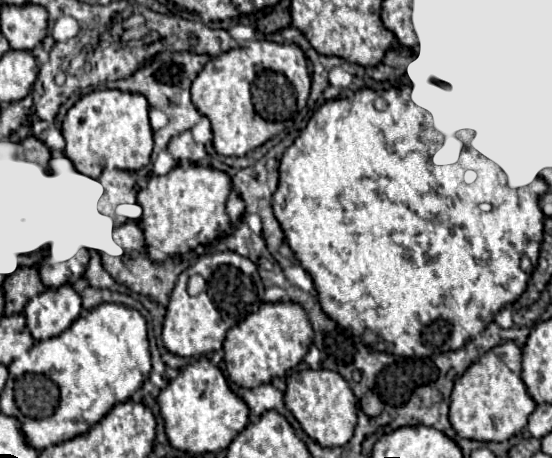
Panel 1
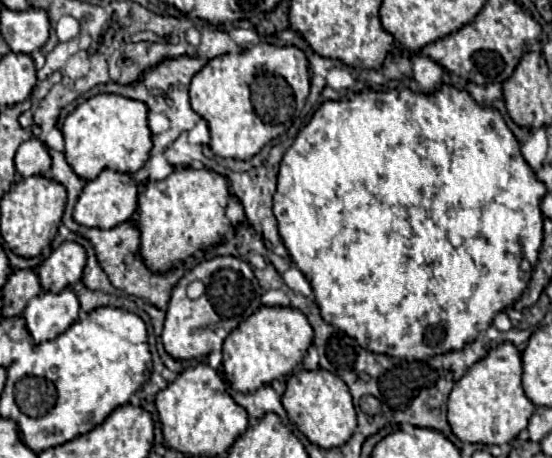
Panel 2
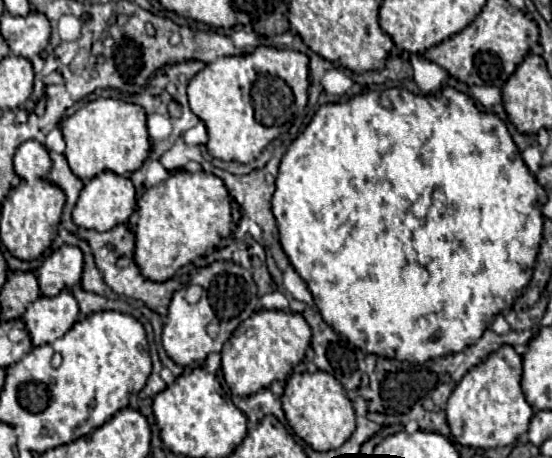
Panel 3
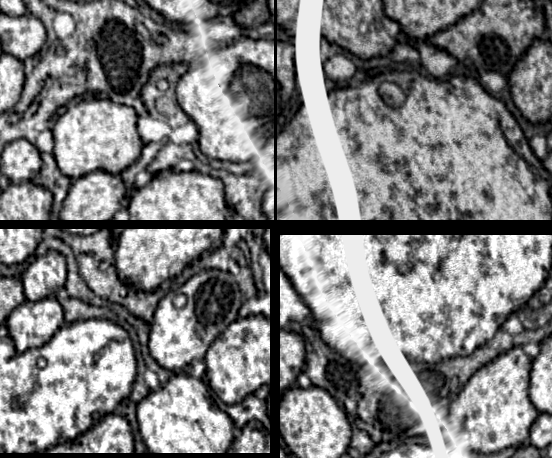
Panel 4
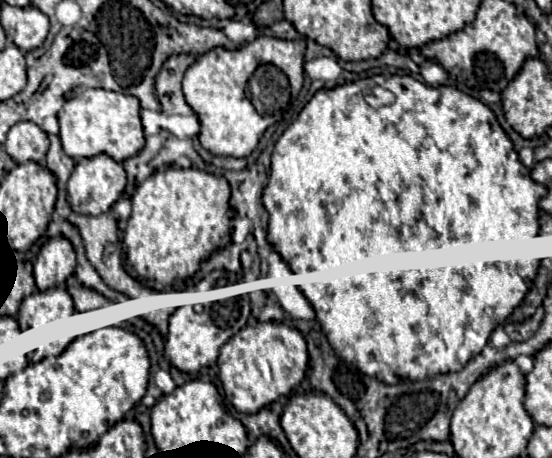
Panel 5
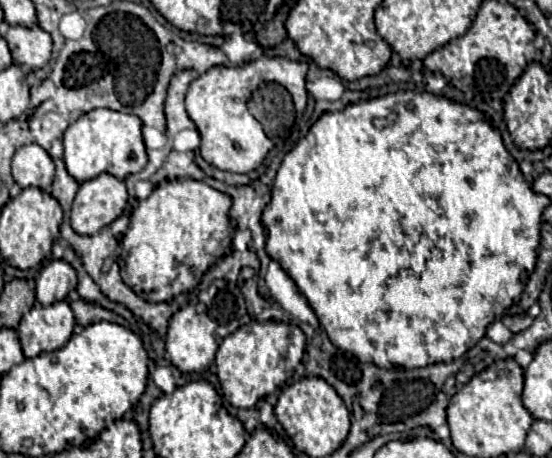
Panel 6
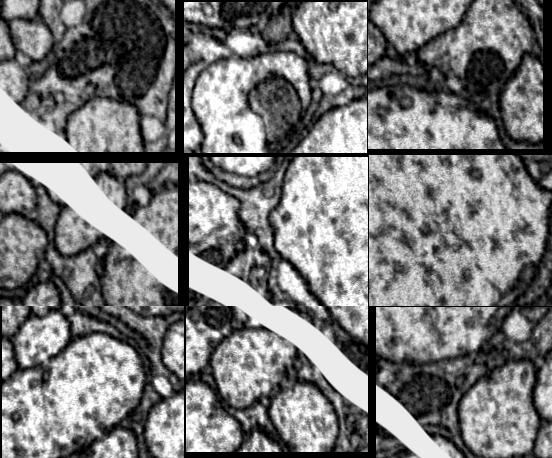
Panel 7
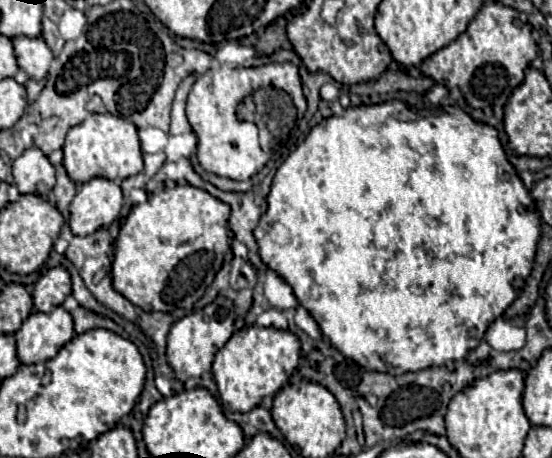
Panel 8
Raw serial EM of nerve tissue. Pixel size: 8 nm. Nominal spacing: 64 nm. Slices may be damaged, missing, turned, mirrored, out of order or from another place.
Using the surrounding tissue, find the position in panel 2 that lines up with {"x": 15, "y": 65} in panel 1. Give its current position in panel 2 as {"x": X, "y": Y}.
{"x": 15, "y": 65}

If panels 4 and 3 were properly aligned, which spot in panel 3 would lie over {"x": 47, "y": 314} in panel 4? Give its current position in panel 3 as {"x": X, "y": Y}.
{"x": 61, "y": 311}

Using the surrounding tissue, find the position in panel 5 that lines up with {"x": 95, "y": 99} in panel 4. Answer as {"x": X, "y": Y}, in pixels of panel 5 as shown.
{"x": 100, "y": 85}

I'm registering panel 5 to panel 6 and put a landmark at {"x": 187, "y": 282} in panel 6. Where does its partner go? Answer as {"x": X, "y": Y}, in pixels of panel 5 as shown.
{"x": 186, "y": 277}

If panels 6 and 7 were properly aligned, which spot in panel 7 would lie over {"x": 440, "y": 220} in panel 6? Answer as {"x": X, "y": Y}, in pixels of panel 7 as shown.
{"x": 448, "y": 212}

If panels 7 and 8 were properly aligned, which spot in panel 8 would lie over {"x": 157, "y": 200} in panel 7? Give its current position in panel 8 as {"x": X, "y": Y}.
{"x": 157, "y": 198}

